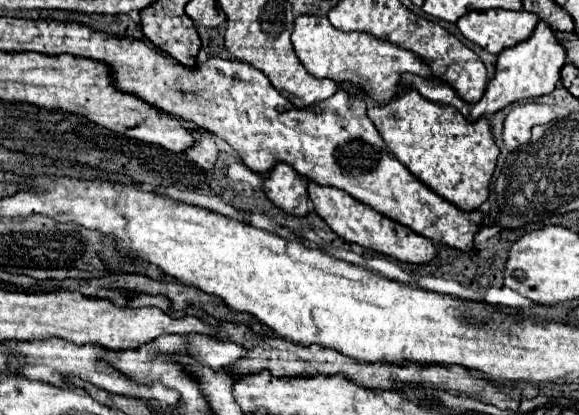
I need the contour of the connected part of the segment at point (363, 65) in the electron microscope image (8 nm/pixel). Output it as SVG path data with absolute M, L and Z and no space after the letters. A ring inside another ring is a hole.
M299 16L295 18L295 30L291 34L293 50L305 70L315 78L329 78L337 86L349 82L363 90L371 102L385 104L391 102L399 94L399 84L403 74L417 74L429 78L429 66L423 64L417 54L397 48L395 44L381 42L377 38L369 38L363 32L341 32L333 28L327 18L321 16Z

